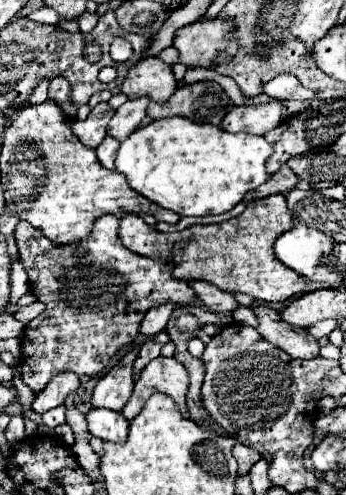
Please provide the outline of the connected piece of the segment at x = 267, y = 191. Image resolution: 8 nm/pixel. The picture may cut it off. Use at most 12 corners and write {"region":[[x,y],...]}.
{"region":[[285,164],[253,192],[253,200],[289,194],[299,178]]}

